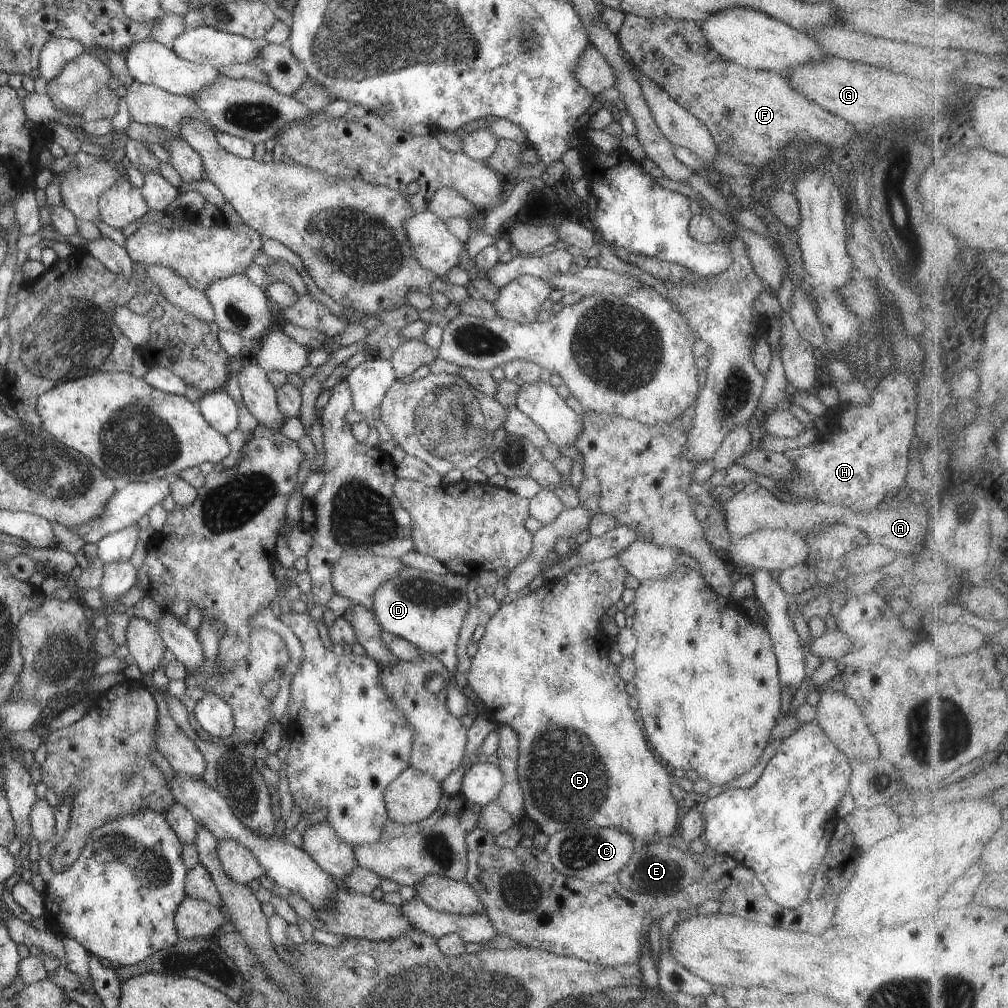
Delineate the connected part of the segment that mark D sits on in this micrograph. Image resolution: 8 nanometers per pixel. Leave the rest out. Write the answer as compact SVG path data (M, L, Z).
M403 568L373 592L373 614L382 631L403 638L421 652L433 654L448 672L456 672L456 644L462 620L468 610L468 579L448 572L437 575L415 568Z

